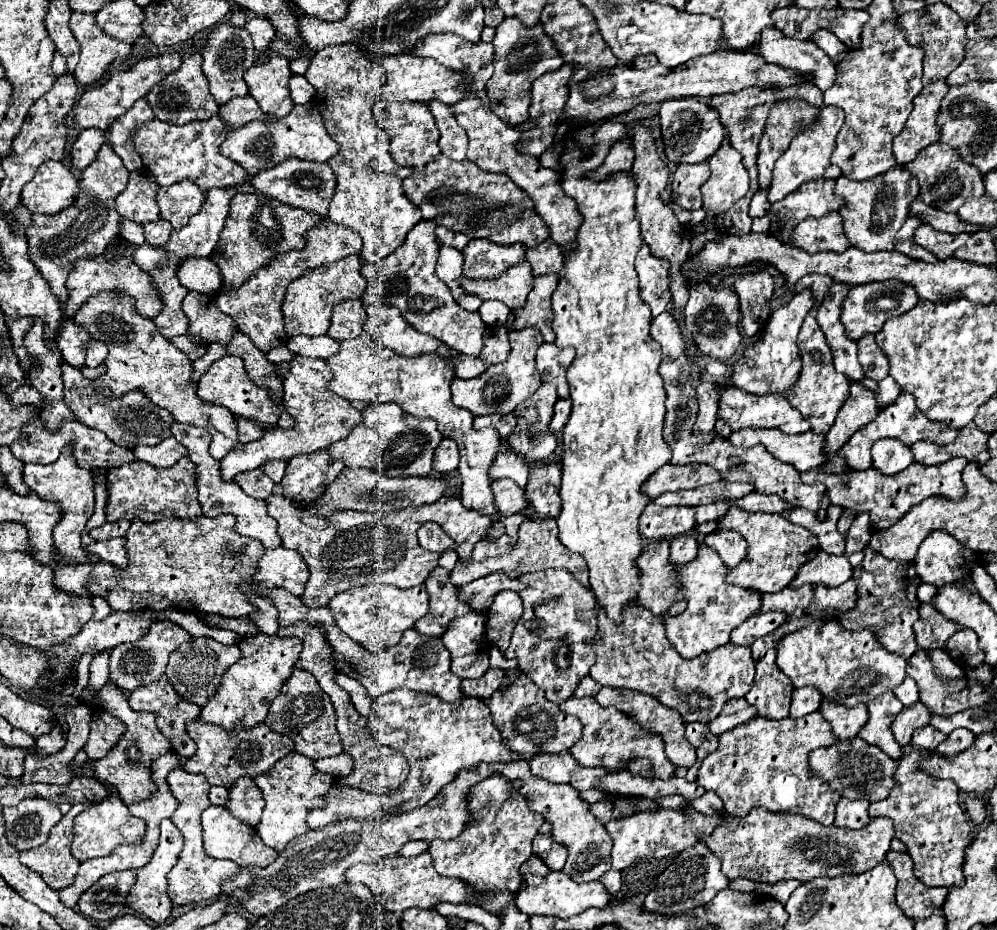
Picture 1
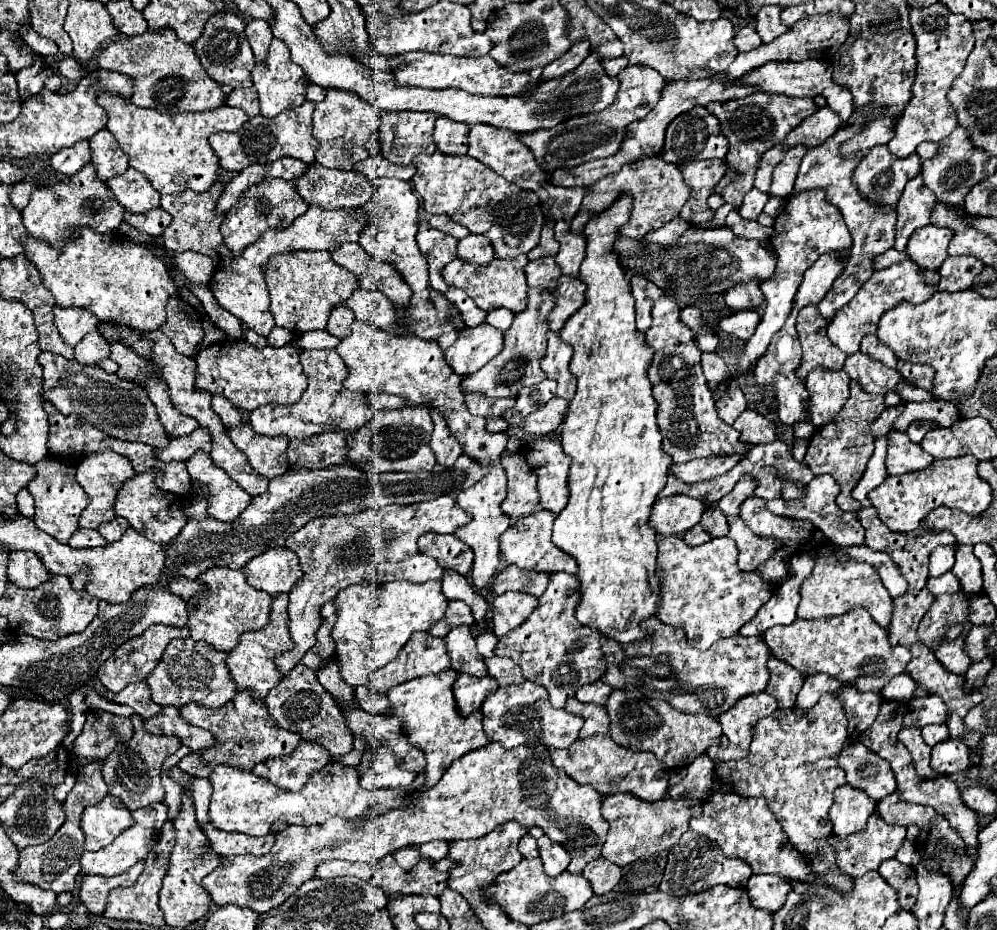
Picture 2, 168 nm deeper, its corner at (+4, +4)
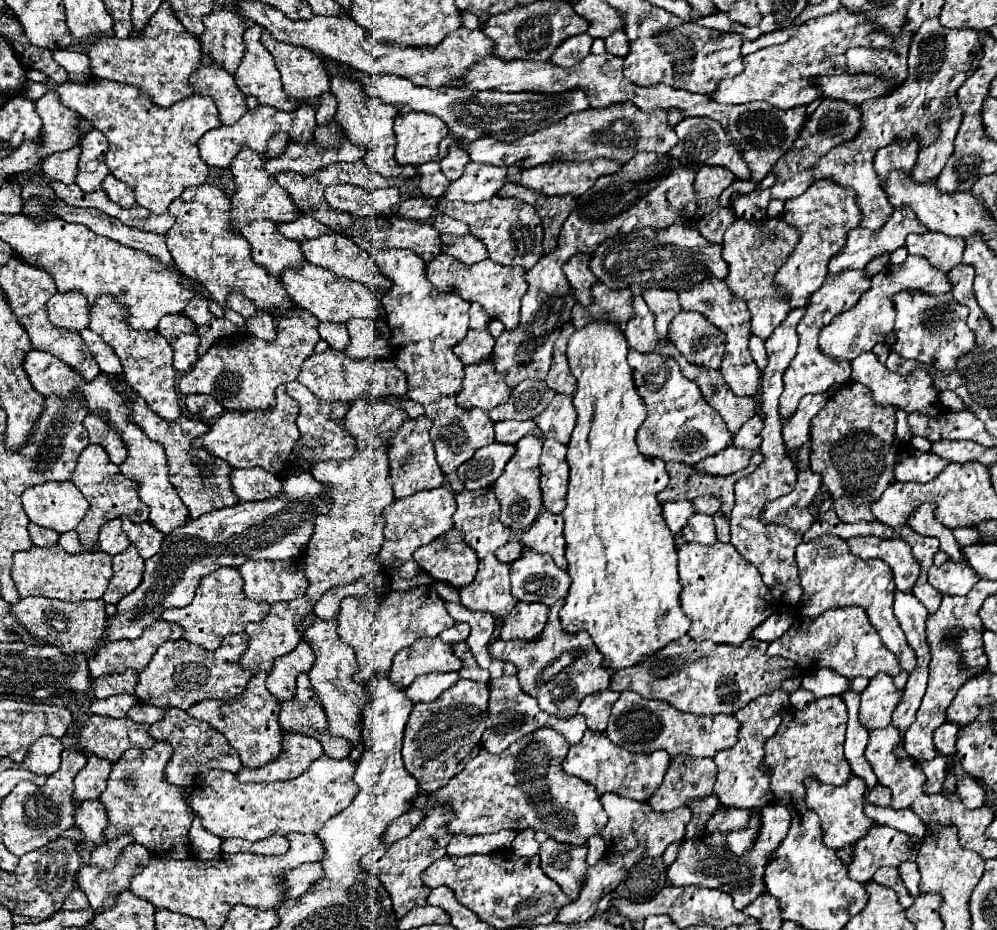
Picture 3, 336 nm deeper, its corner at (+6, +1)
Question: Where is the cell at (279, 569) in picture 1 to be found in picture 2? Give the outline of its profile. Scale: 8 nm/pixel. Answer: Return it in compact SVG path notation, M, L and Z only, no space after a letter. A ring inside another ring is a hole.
M270 548L264 554L252 558L244 566L248 584L256 590L264 590L270 596L290 592L290 588L300 580L302 570L298 566L298 556L288 548Z

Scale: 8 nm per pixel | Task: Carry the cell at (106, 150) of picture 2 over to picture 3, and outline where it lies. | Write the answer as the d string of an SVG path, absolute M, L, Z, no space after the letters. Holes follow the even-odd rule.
M96 129L88 131L80 141L80 159L78 159L78 173L76 173L76 185L86 191L98 191L102 185L102 179L110 173L106 167L106 151L108 151L108 139L98 133Z

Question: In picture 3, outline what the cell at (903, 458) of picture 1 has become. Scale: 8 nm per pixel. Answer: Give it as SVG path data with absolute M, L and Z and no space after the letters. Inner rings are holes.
M910 449L910 457L904 457L896 463L894 477L896 481L916 481L916 483L928 483L934 479L946 465L950 465L948 459L942 459L934 453L922 453Z

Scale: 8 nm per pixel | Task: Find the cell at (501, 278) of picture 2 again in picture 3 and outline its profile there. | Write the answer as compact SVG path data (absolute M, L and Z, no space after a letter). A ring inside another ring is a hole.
M438 255L430 265L426 265L426 277L440 291L450 291L454 295L462 295L462 299L470 303L480 303L492 319L498 319L506 325L506 329L516 329L520 321L520 299L528 289L526 271L522 267L508 267L494 263L492 259L480 261L476 265L464 265L450 255Z

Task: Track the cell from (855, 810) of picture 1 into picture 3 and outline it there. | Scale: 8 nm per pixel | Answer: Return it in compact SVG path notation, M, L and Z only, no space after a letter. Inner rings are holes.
M852 773L850 779L846 781L846 785L842 785L842 787L824 785L818 779L810 777L804 781L804 787L806 787L806 807L816 811L816 815L820 817L824 845L828 845L832 849L844 847L846 843L854 843L854 839L862 839L868 833L868 829L874 825L874 821L870 817L866 817L864 809L862 809L866 783L858 775Z

